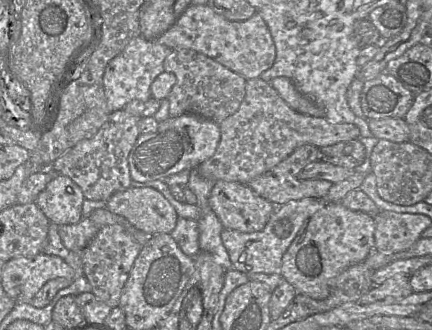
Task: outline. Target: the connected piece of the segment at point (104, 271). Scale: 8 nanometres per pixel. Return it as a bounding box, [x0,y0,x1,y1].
[82,225,142,307]

